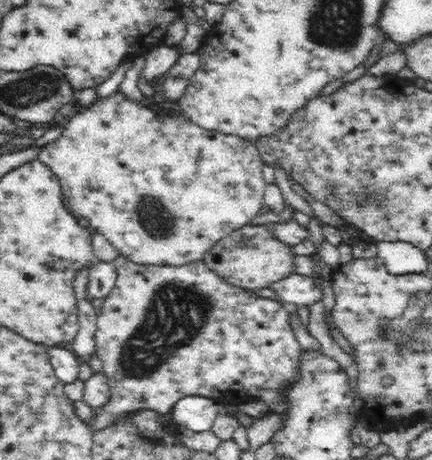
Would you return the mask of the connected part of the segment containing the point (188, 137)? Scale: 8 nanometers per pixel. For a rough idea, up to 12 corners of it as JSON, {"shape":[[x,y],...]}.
{"shape":[[116,91],[38,158],[144,265],[266,204],[250,141]]}

